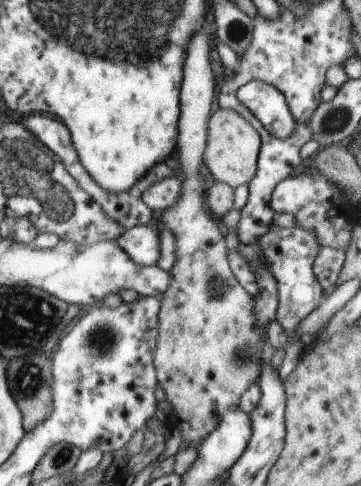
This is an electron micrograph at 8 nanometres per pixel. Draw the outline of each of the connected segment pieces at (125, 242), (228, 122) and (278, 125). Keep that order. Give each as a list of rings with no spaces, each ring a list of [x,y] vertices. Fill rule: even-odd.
[[[157,223],[148,227],[132,227],[114,242],[136,265],[153,265],[159,258],[158,229]]]
[[[220,107],[209,117],[203,163],[215,181],[228,184],[232,189],[249,184],[257,170],[260,148],[259,133],[235,110]]]
[[[254,80],[243,85],[236,96],[273,138],[282,142],[293,139],[299,124],[291,116],[285,97],[276,88]]]

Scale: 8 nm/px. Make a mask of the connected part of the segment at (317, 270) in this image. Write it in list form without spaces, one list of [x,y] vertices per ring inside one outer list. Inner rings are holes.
[[[331,247],[320,248],[314,260],[313,274],[325,292],[337,285],[344,262],[344,250]]]

